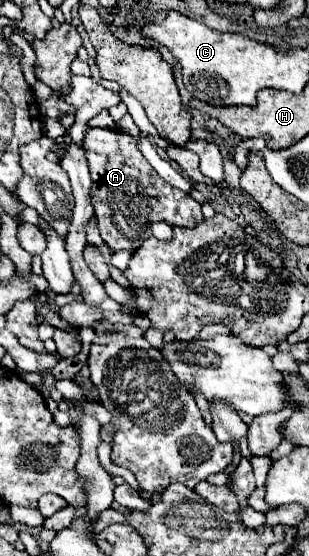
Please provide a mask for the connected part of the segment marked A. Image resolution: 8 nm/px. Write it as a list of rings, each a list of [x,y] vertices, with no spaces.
[[[88,127],[84,139],[88,169],[92,175],[92,205],[104,243],[112,251],[136,251],[148,239],[152,221],[166,221],[168,225],[196,227],[202,219],[200,203],[188,193],[168,185],[144,159],[136,147],[136,139],[118,129]]]

